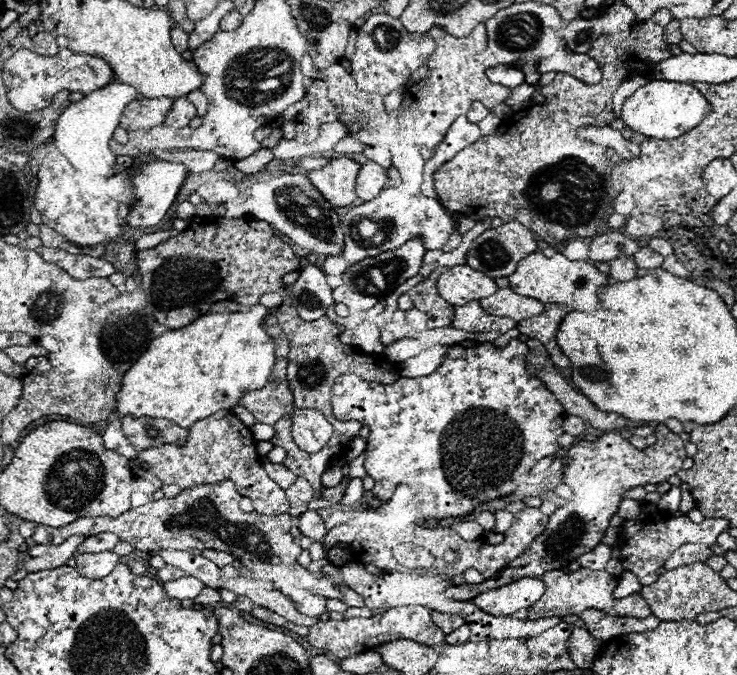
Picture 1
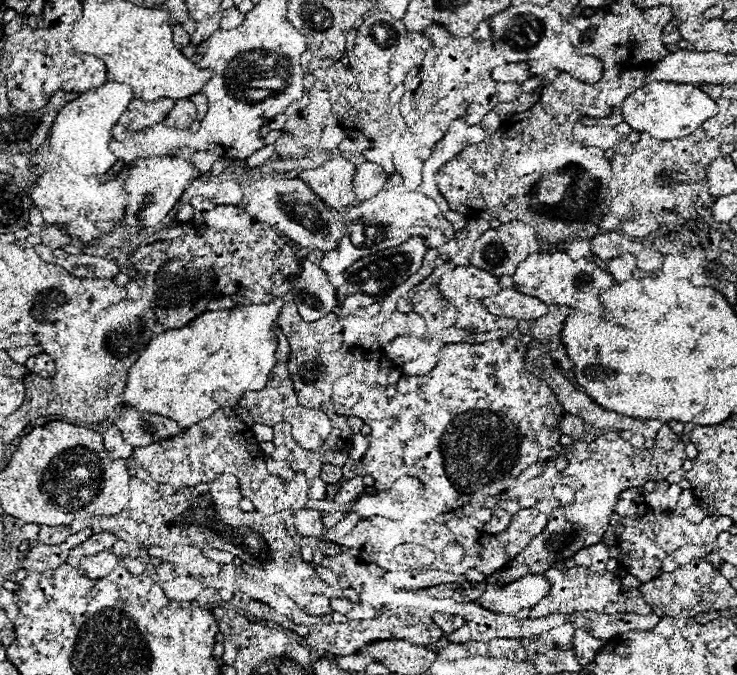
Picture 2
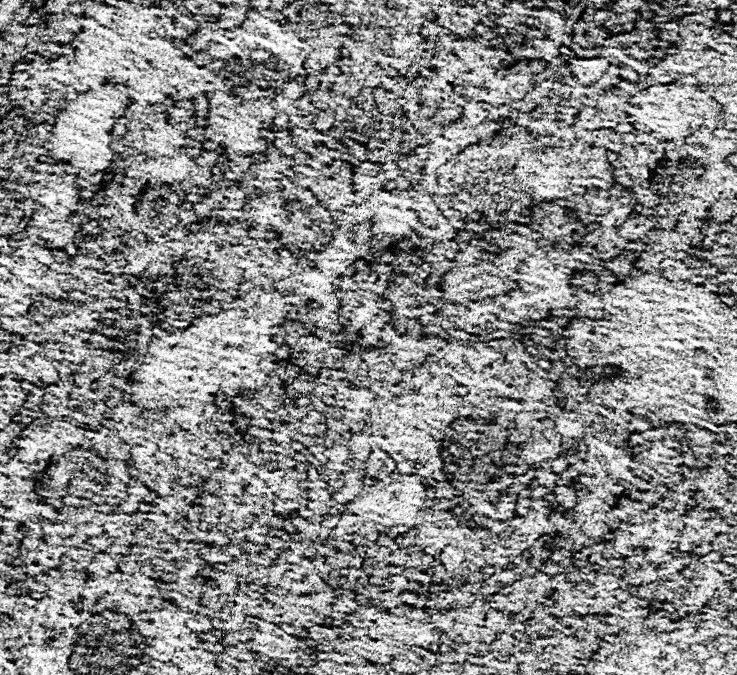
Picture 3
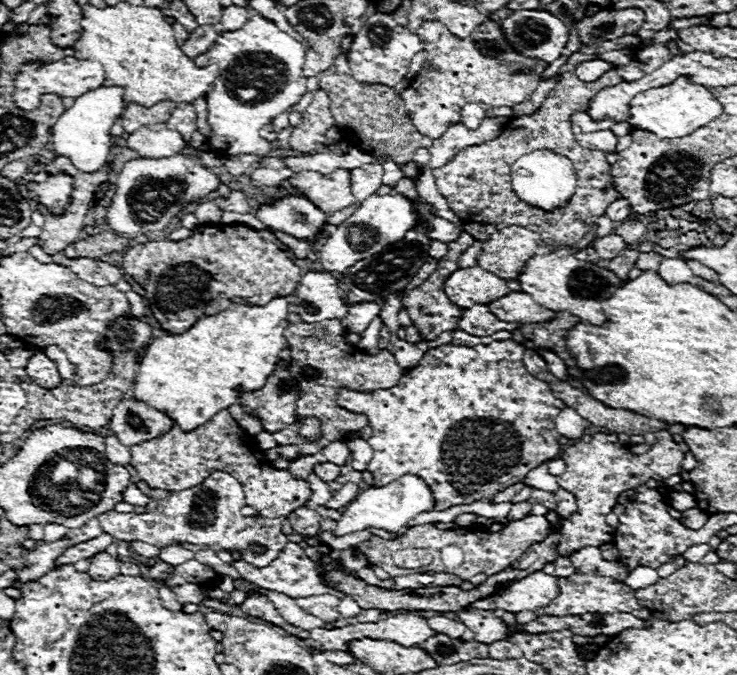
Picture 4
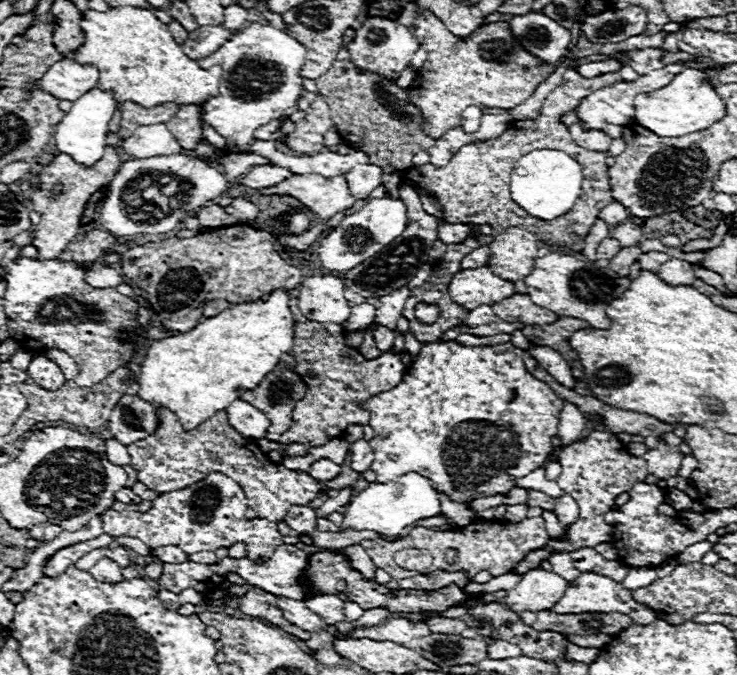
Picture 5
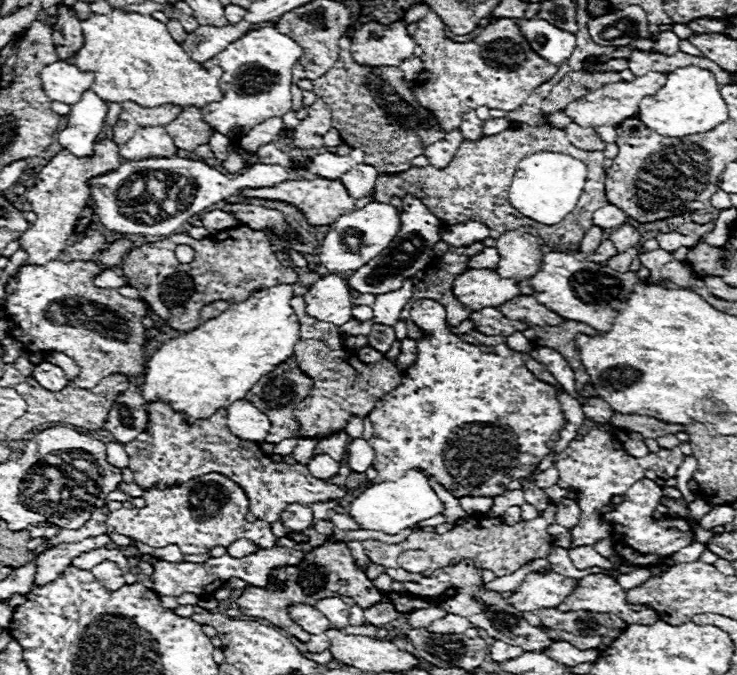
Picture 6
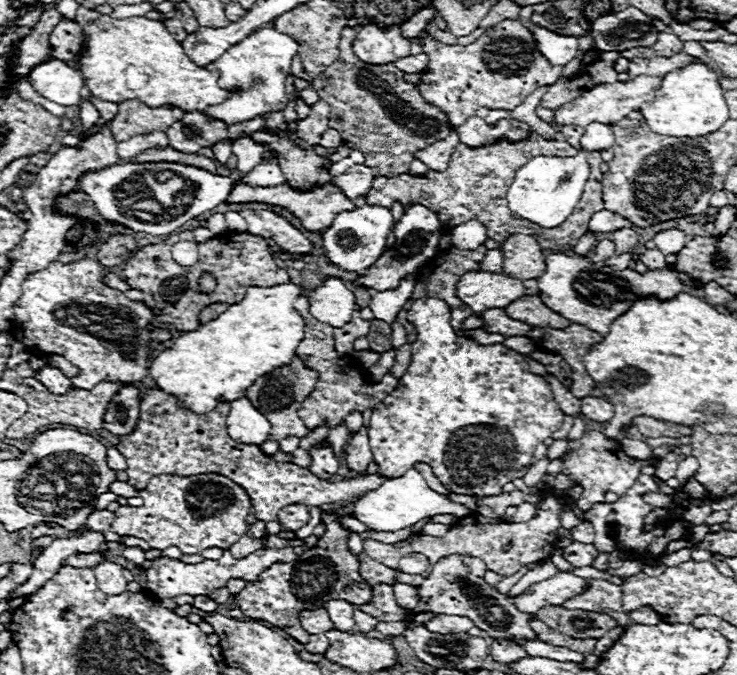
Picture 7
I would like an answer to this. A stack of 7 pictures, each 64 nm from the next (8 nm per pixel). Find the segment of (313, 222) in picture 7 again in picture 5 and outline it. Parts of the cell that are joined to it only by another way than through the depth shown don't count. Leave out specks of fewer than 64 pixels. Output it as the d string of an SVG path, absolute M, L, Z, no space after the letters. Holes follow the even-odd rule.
M296 174L274 188L262 188L258 192L270 196L292 196L322 222L328 222L334 214L352 208L356 202L350 196L344 176L324 178L320 174Z

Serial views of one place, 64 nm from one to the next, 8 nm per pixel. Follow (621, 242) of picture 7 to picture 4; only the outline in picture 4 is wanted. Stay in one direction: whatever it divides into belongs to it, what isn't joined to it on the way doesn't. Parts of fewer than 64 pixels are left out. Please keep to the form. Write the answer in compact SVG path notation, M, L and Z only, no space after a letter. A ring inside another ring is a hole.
M626 220L626 222L622 222L622 224L618 224L616 228L614 228L614 234L618 234L618 236L622 236L622 240L626 242L626 244L636 244L636 240L642 236L646 232L646 226L642 224L642 222L638 222L638 220Z

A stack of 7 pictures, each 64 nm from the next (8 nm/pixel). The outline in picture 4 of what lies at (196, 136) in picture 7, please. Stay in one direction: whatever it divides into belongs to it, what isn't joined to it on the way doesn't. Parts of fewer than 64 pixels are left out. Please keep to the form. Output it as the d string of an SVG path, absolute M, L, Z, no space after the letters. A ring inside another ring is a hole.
M180 102L174 110L174 114L166 120L166 126L172 130L178 130L186 142L192 140L192 134L196 132L196 112L194 106L188 102Z

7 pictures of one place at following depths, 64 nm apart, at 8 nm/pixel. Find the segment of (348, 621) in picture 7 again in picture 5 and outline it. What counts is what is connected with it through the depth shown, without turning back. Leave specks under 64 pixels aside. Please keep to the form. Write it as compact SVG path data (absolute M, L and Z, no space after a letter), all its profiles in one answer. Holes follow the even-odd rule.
M328 594L328 596L316 596L316 598L303 600L307 608L314 610L316 614L320 614L322 618L326 618L328 624L338 624L338 622L344 622L346 616L344 616L344 602L334 596L334 594Z

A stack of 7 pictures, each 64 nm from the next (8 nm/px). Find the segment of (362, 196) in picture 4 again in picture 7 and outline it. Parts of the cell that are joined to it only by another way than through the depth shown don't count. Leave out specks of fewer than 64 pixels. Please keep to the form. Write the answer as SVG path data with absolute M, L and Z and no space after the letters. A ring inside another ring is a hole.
M356 164L346 174L336 176L332 182L346 194L346 198L354 200L358 196L364 196L370 190L372 180L374 180L372 170L364 164Z

